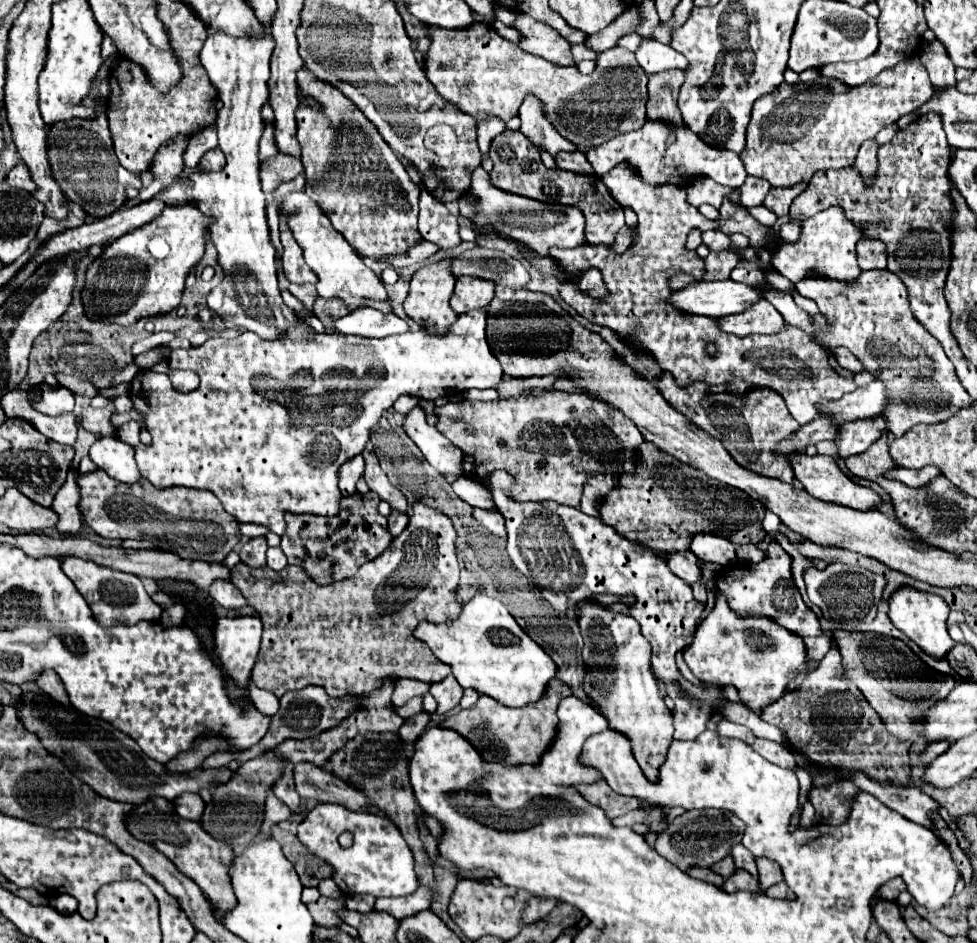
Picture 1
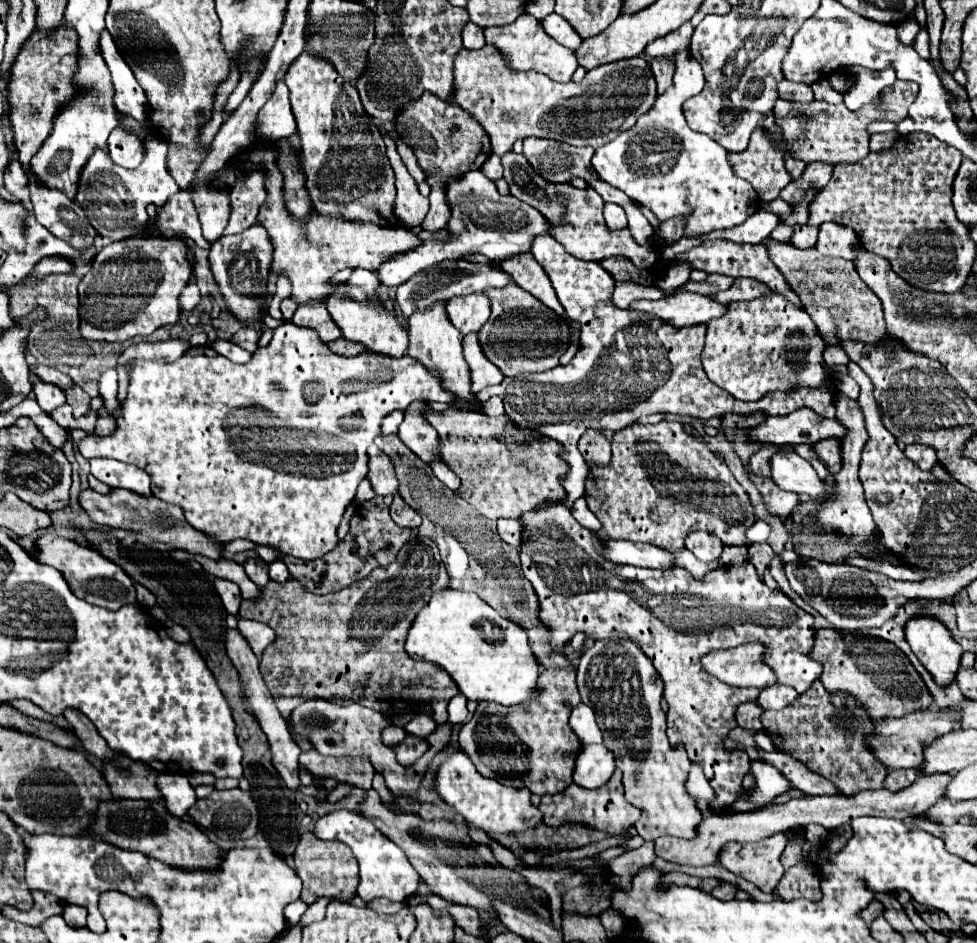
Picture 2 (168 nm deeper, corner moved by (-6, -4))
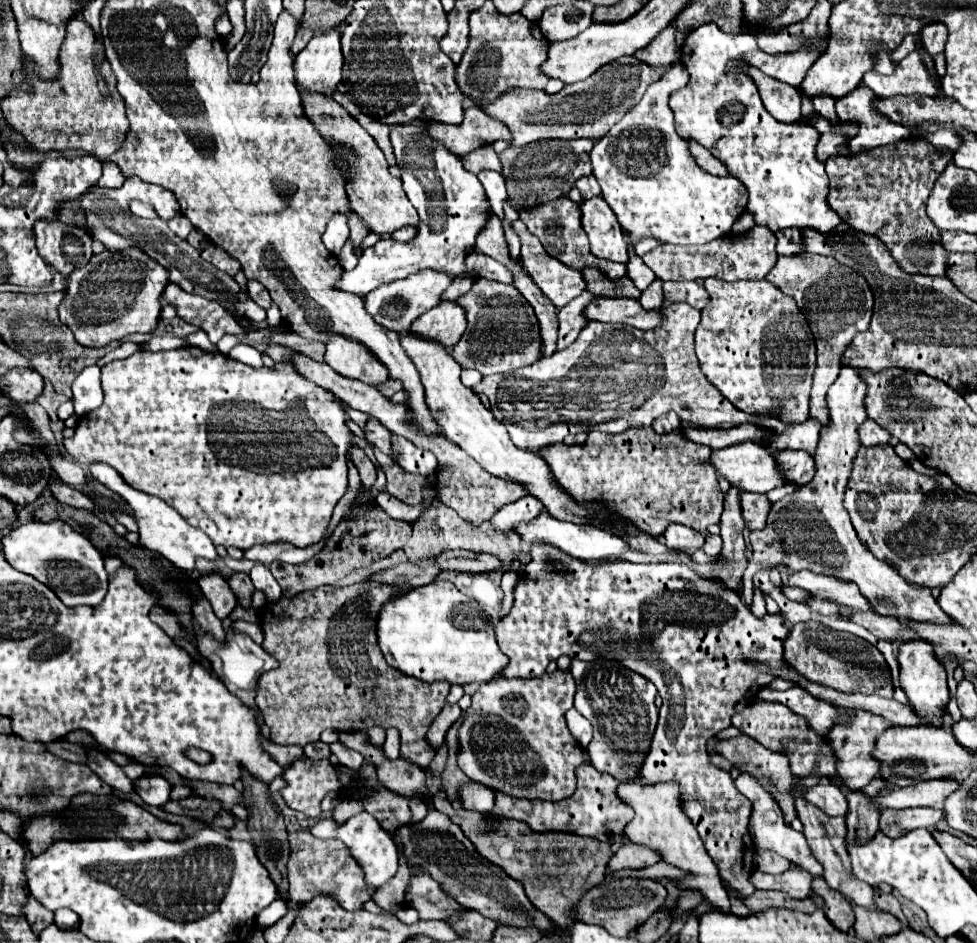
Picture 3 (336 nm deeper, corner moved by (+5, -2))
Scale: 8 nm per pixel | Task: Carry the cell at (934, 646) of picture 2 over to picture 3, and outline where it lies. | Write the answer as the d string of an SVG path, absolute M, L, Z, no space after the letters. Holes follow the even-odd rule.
M905 642L899 648L899 666L901 666L901 688L909 696L909 704L915 708L919 716L923 716L929 724L941 726L941 714L949 700L947 688L947 670L933 658L933 646L929 642Z

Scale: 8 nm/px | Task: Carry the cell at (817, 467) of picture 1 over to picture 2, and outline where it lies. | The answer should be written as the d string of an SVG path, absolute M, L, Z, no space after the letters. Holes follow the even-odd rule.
M778 452L770 458L770 468L772 468L772 474L770 474L772 482L778 484L782 490L806 494L814 500L826 498L824 482L818 478L812 464L800 458L798 454Z

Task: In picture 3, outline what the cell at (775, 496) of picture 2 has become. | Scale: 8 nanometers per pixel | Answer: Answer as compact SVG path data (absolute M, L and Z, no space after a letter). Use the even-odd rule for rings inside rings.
M741 492L741 508L743 518L749 530L761 530L765 526L771 502L765 494L745 494Z

